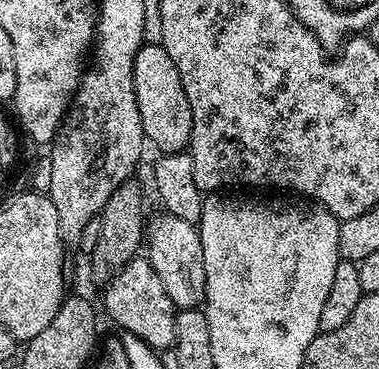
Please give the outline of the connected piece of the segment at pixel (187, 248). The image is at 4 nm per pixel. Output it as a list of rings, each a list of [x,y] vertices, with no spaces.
[[[168,214],[161,217],[153,224],[153,229],[147,232],[147,259],[149,265],[159,274],[159,282],[163,282],[163,290],[167,290],[167,298],[171,298],[174,309],[201,308],[205,302],[207,290],[207,270],[203,270],[203,242],[201,241],[201,229],[191,222],[183,222],[183,218],[175,218]]]

